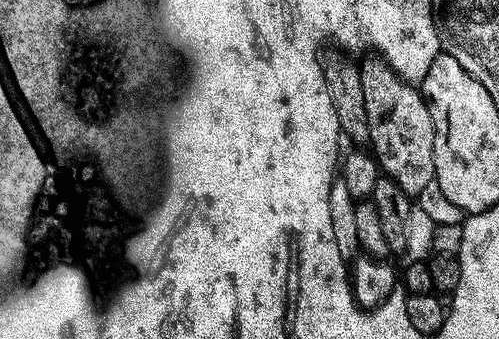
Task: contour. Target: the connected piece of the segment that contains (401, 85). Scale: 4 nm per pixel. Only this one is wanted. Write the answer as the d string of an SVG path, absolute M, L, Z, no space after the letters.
M371 58L359 65L366 114L370 126L370 148L383 175L398 182L410 198L433 187L434 170L434 122L428 101L413 85L407 84L395 68L379 58Z

